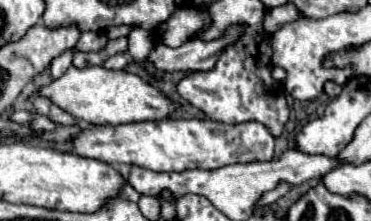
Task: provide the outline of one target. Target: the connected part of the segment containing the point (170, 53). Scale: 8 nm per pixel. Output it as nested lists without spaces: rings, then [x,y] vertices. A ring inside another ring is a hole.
[[[231,25],[221,39],[211,39],[211,41],[195,39],[177,49],[155,43],[149,61],[153,63],[156,70],[161,72],[209,71],[213,69],[221,51],[239,41],[243,29],[245,25]]]

